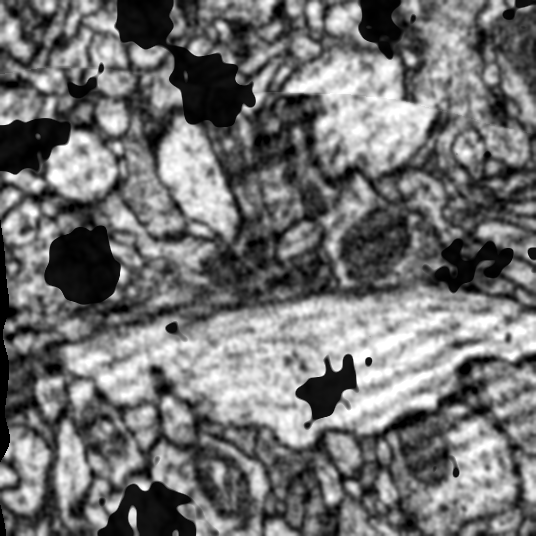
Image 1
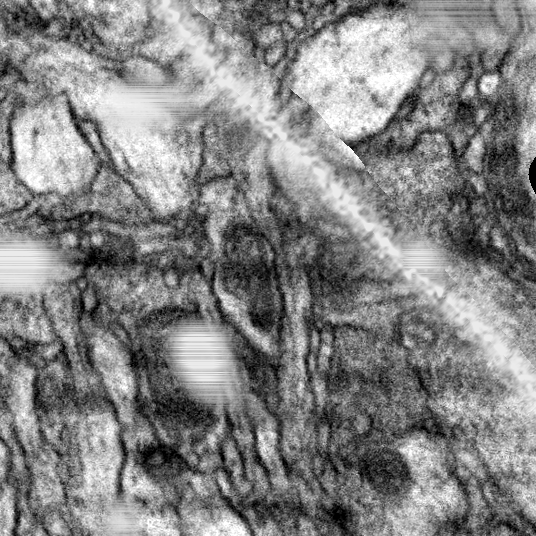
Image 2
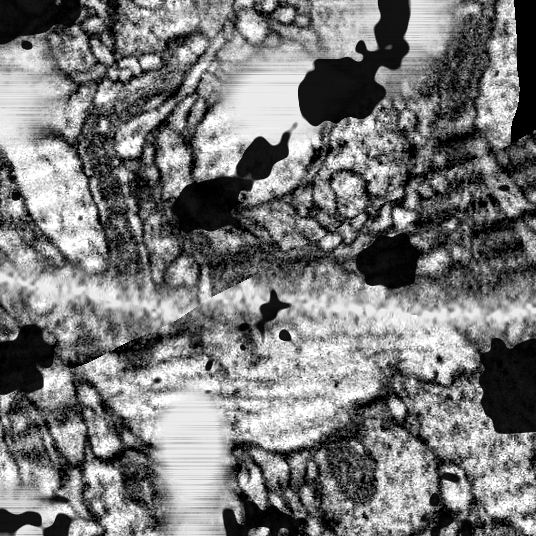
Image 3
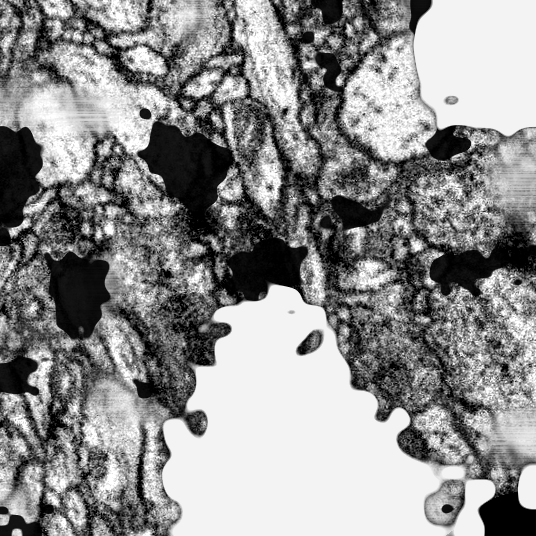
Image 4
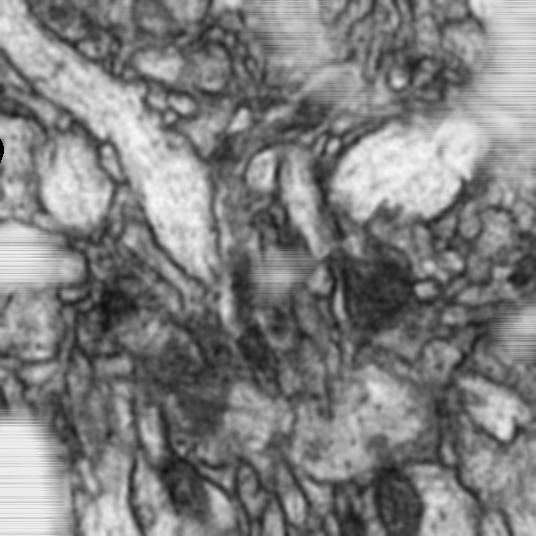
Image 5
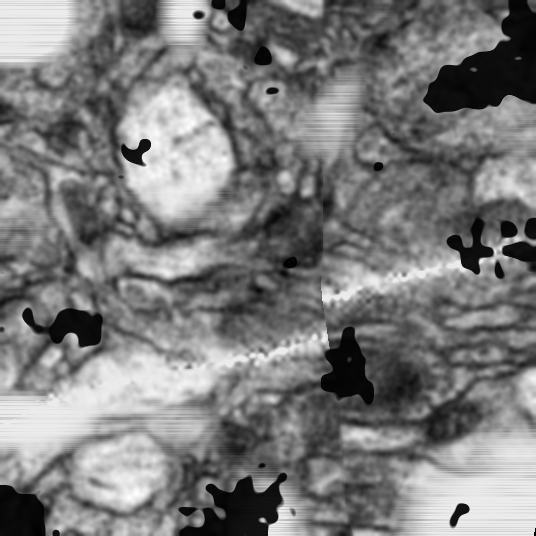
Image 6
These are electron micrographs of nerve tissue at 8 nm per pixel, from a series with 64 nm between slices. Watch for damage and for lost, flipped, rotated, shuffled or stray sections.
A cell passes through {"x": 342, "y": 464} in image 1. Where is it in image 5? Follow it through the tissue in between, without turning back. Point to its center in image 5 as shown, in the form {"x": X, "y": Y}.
{"x": 320, "y": 497}

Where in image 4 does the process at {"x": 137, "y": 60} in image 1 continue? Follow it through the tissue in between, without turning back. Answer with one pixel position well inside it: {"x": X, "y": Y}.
{"x": 139, "y": 60}

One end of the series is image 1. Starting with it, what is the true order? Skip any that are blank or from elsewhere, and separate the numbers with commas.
1, 3, 5, 6, 2, 4

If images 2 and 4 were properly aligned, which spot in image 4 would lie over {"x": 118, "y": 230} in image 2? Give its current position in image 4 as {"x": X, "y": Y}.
{"x": 130, "y": 220}

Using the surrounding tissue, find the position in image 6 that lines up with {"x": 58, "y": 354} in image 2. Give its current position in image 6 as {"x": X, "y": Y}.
{"x": 310, "y": 529}

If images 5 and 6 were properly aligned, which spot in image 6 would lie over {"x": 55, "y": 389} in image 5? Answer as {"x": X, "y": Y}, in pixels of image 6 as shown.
{"x": 324, "y": 535}

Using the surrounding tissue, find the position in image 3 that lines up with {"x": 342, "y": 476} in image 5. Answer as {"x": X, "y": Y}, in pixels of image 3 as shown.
{"x": 290, "y": 441}

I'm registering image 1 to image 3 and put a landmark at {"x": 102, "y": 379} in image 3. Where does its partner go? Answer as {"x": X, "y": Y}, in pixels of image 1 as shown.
{"x": 170, "y": 359}

